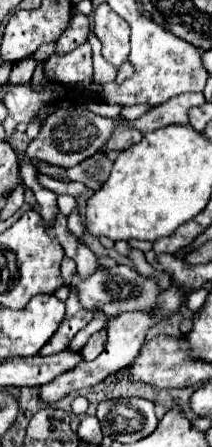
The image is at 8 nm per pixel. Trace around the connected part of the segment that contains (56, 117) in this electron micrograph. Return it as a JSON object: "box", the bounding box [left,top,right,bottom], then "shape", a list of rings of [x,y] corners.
{"box":[26,107,116,167],"shape":[[[82,107],[58,109],[56,113],[50,115],[50,119],[46,119],[38,137],[28,145],[26,155],[28,155],[28,159],[42,159],[42,161],[48,161],[48,163],[60,165],[60,167],[74,167],[74,165],[82,163],[86,157],[98,153],[106,145],[110,135],[114,133],[114,127],[116,127],[116,119],[100,117]]]}

